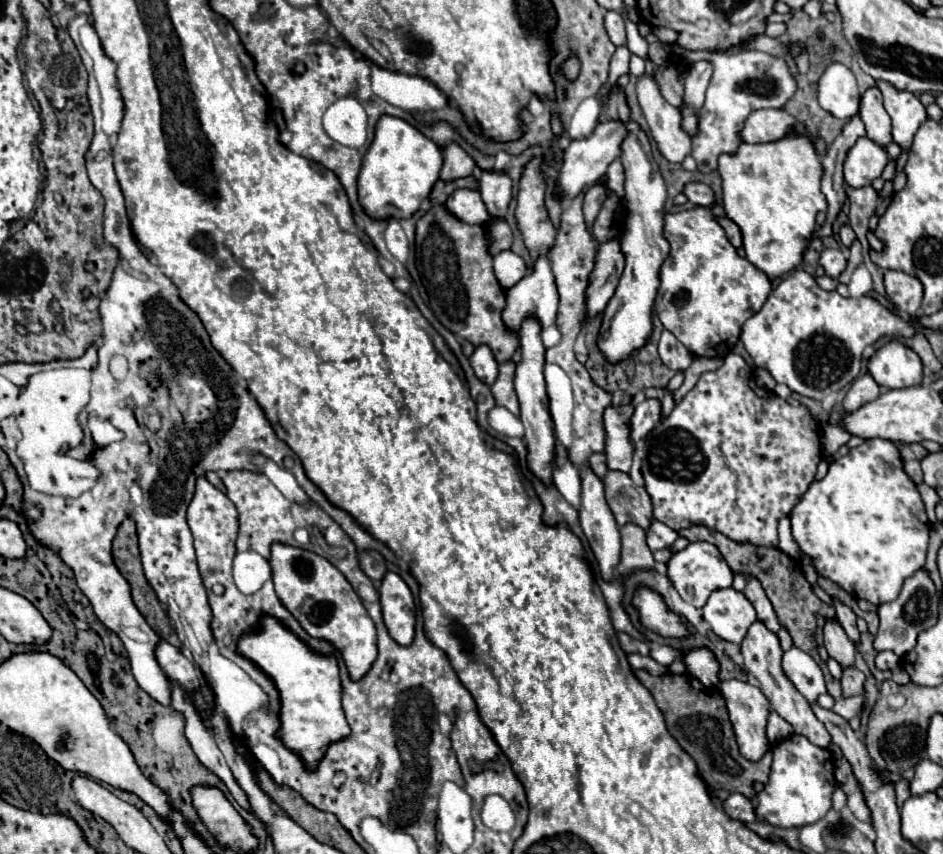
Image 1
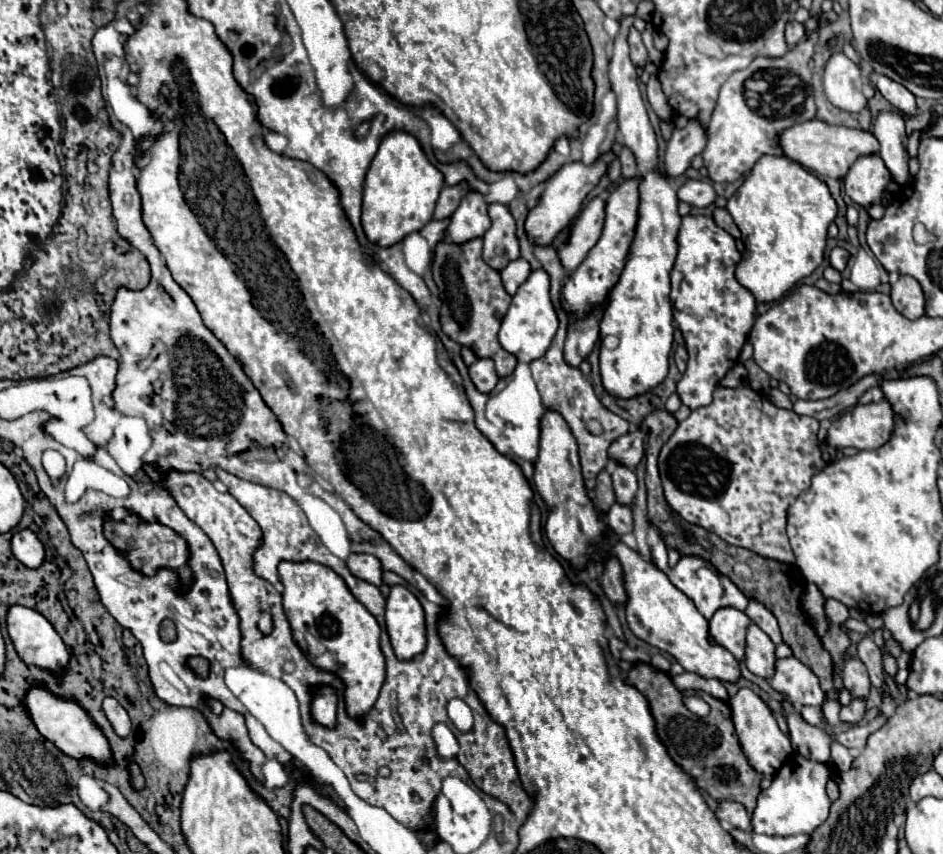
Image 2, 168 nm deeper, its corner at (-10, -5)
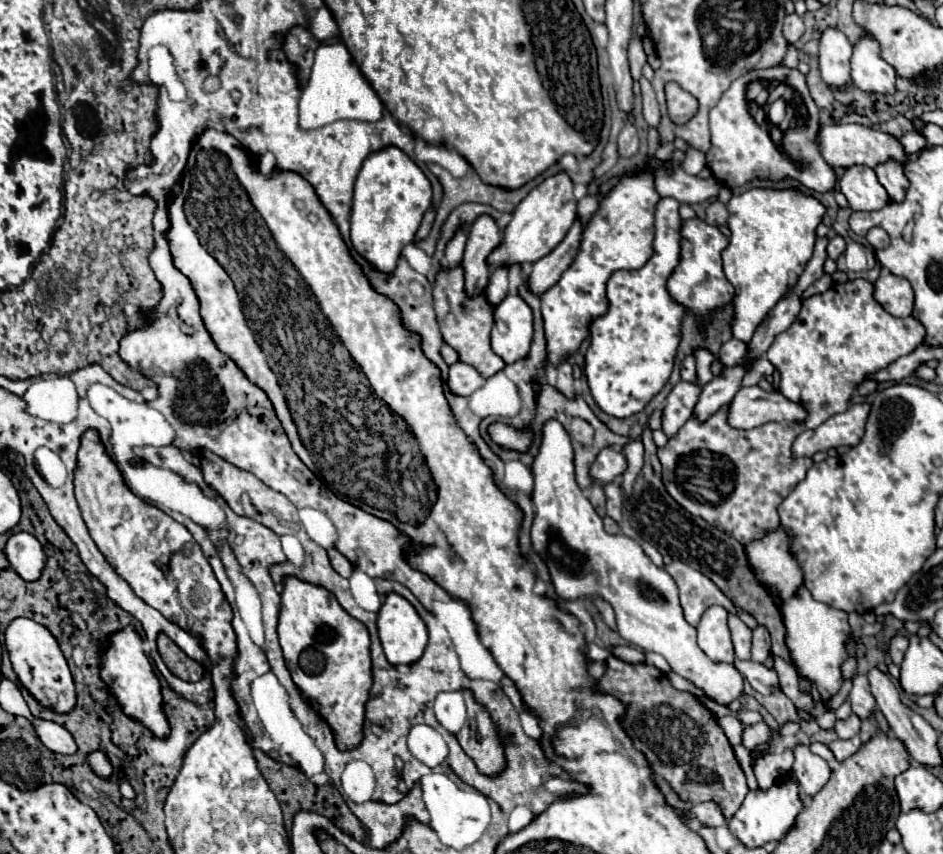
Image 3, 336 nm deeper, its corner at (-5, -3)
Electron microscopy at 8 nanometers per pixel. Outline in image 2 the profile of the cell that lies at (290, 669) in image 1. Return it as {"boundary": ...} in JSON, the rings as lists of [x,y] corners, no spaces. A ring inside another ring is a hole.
{"boundary":[[[319,687],[313,703],[311,703],[311,713],[313,719],[321,725],[333,727],[335,725],[335,709],[337,709],[337,695],[331,687]]]}

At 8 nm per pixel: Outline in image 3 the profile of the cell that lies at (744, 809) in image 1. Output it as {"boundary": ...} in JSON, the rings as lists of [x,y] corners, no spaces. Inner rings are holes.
{"boundary":[[[714,801],[694,805],[692,811],[690,811],[690,815],[696,817],[698,821],[702,821],[708,827],[718,827],[718,825],[726,825],[728,823],[726,817],[724,817],[724,813],[722,813],[722,809],[720,809],[720,805],[714,803]]]}

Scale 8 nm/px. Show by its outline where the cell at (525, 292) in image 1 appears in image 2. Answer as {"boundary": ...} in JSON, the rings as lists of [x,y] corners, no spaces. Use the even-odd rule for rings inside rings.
{"boundary":[[[543,269],[533,271],[527,281],[517,289],[513,295],[513,301],[501,321],[501,331],[499,331],[499,343],[503,345],[505,351],[517,357],[521,363],[531,363],[549,349],[553,335],[559,327],[553,303],[549,299],[549,275]]]}

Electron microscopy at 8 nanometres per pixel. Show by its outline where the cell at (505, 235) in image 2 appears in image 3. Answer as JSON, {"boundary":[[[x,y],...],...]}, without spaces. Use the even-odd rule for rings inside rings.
{"boundary":[[[480,215],[468,229],[468,243],[462,259],[462,267],[466,271],[466,291],[470,295],[478,295],[484,291],[490,279],[488,255],[500,247],[502,233],[496,221],[490,215]]]}

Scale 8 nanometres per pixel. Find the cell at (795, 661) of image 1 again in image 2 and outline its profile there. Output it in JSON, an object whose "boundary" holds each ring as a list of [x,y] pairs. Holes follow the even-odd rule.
{"boundary":[[[795,657],[777,659],[775,673],[767,679],[773,691],[785,695],[795,705],[823,705],[825,693],[817,677]]]}

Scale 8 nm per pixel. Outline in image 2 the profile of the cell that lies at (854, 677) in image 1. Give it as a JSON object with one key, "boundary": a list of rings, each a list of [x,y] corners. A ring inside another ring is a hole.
{"boundary":[[[853,699],[851,705],[841,707],[841,715],[839,717],[841,717],[843,723],[855,725],[855,723],[859,723],[863,719],[863,715],[865,715],[865,703],[861,699]]]}

